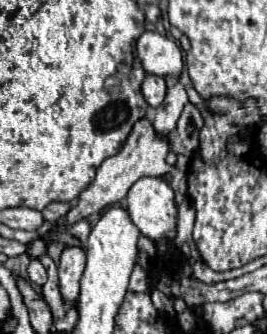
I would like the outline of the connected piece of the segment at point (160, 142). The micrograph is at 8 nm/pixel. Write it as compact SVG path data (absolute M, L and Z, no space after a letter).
M141 119L135 123L129 139L125 141L125 145L121 147L121 151L109 159L105 159L101 163L101 167L97 169L95 179L91 181L91 185L79 195L79 203L77 207L73 207L59 223L59 227L69 227L81 219L87 219L93 213L101 213L107 205L119 203L127 197L131 185L141 179L141 177L163 177L165 173L172 176L171 187L175 193L175 203L179 206L187 197L187 173L181 172L176 167L172 167L165 163L165 155L169 151L169 145L165 139L157 137L157 133L153 131L151 123L147 119Z

